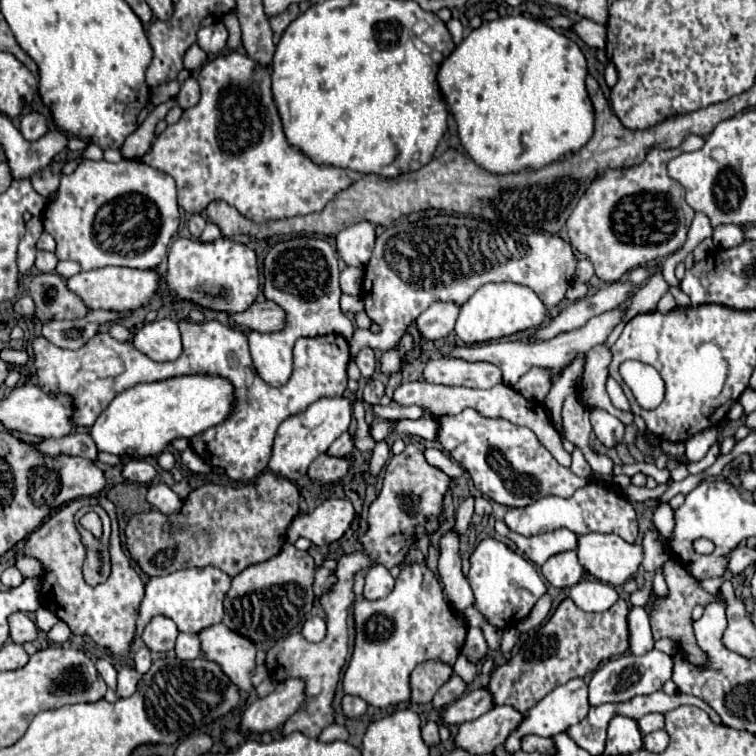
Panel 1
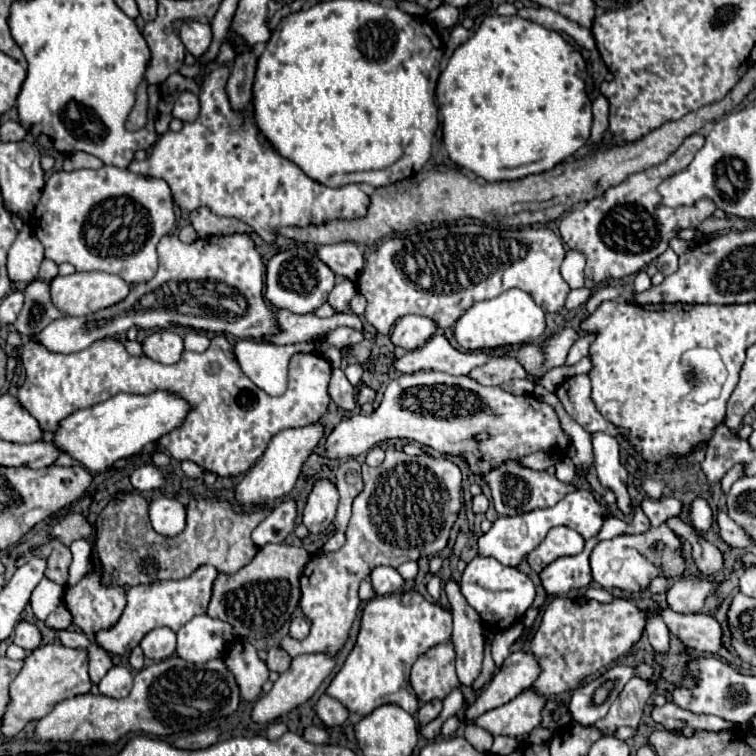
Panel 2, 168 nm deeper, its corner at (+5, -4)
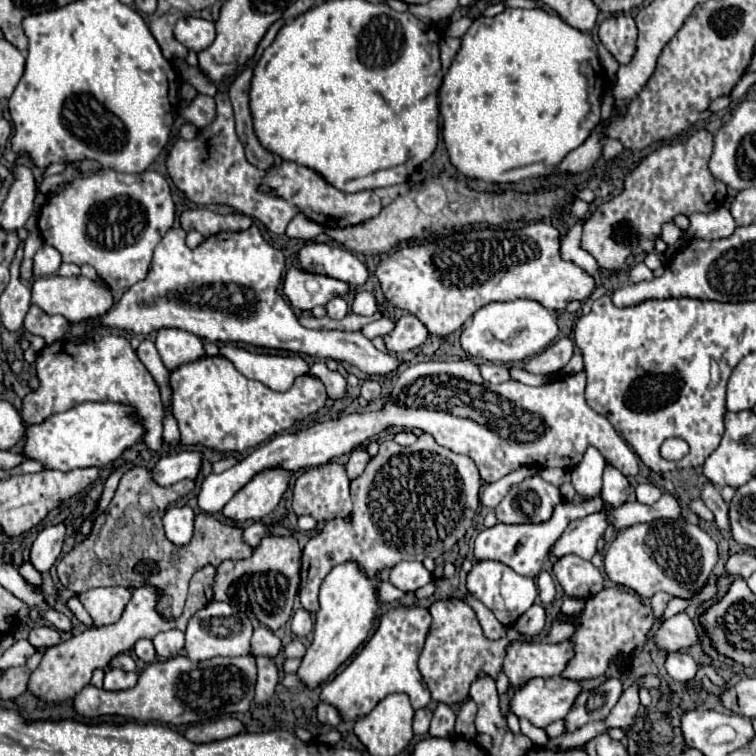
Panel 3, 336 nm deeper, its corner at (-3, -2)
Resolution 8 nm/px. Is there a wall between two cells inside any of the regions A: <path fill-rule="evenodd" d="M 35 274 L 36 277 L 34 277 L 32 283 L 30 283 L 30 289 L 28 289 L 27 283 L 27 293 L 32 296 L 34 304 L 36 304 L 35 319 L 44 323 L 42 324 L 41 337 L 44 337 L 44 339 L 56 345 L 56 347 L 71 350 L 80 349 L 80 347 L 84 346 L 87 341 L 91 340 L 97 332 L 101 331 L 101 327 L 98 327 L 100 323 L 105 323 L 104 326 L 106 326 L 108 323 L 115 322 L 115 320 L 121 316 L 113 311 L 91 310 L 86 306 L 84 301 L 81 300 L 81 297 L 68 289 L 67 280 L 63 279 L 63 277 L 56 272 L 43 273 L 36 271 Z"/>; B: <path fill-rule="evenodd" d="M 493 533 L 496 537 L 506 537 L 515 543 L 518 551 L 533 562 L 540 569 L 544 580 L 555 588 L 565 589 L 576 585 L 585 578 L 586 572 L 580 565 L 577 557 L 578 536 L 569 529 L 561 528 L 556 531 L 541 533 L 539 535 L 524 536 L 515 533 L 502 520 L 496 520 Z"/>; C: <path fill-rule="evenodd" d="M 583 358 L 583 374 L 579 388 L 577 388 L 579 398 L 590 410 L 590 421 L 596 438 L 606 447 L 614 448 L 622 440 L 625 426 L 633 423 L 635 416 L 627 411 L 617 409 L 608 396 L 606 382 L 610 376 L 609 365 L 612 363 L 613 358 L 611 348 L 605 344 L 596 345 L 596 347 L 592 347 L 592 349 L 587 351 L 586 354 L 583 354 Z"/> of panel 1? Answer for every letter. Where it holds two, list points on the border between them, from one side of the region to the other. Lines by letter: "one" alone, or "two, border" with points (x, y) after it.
A: two, border (91, 311), (82, 317), (49, 319), (43, 322)
B: two, border (576, 550), (563, 550), (552, 554), (538, 567)
C: two, border (590, 410), (593, 407), (603, 408), (615, 415), (625, 425)

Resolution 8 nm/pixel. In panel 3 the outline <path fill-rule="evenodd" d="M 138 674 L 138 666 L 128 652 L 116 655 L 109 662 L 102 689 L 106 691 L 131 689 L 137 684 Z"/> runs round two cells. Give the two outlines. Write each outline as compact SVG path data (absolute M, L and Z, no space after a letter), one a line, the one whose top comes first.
M128 652L121 653L120 655L113 657L113 659L111 659L111 661L109 662L108 668L122 669L123 671L127 672L138 671L138 666L135 660L130 657Z
M108 668L105 672L103 688L106 691L122 691L135 687L139 671L123 671Z

